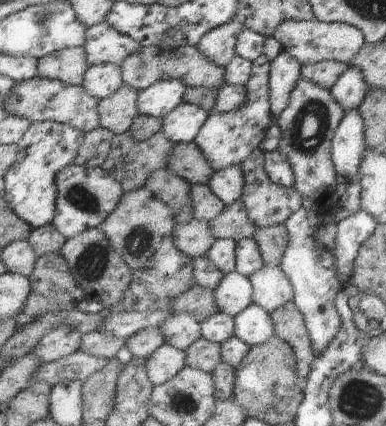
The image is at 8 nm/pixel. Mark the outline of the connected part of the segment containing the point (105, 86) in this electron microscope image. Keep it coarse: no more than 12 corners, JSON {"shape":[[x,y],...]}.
{"shape":[[90,65],[82,86],[97,99],[123,87],[119,65]]}

